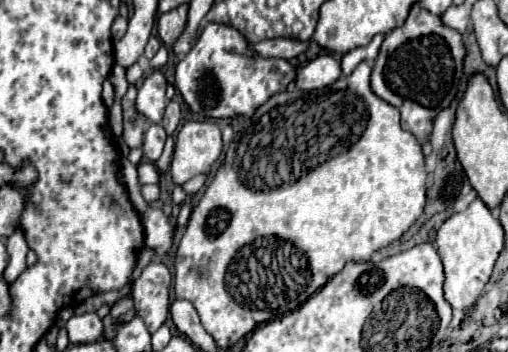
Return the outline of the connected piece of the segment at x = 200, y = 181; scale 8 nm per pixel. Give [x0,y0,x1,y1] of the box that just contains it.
[181,175,207,195]

